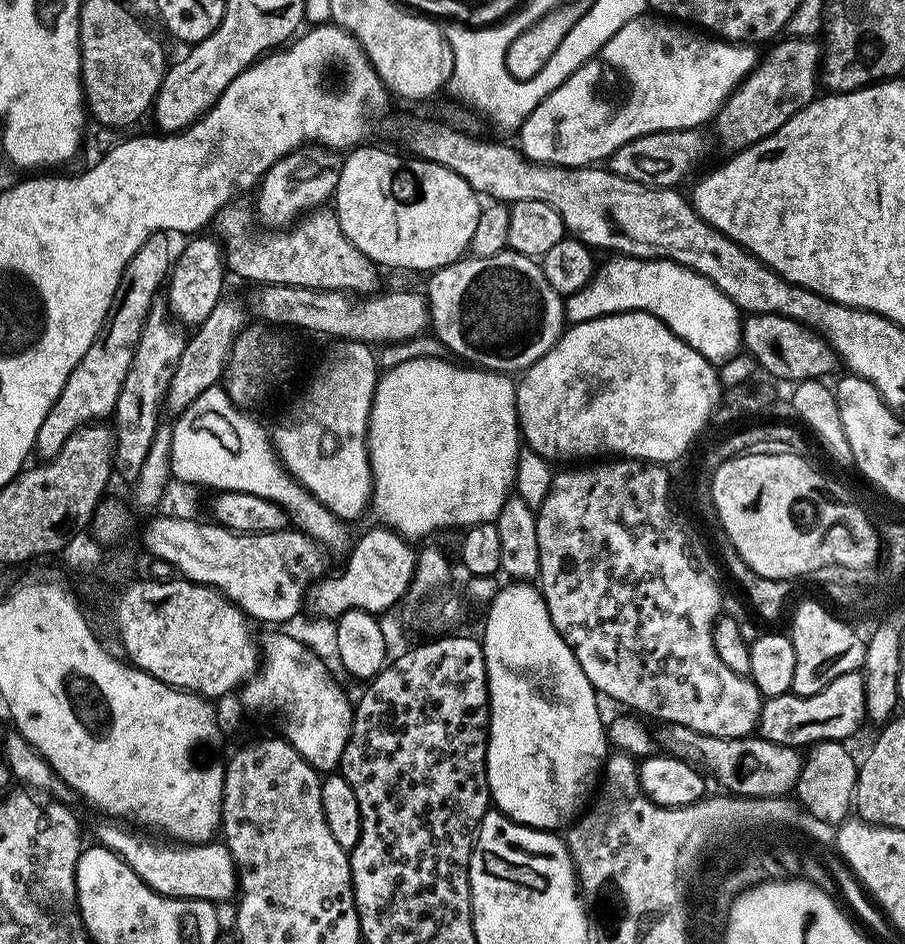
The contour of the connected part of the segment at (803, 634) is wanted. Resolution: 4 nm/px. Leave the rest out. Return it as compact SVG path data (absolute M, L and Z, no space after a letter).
M804 600L797 606L792 616L790 635L794 646L794 682L791 692L796 696L818 694L830 686L834 678L863 669L865 637L860 637L846 621L827 612L816 600Z

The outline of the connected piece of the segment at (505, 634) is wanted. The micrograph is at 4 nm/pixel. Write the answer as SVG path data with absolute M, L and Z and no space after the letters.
M508 582L497 591L492 603L487 605L484 616L484 661L488 675L488 795L491 803L516 824L525 824L528 828L541 830L560 830L571 825L581 815L582 809L589 803L590 797L597 791L598 781L604 771L604 761L610 755L610 741L606 735L606 720L600 717L600 708L596 705L598 693L592 687L578 658L570 650L568 643L558 634L550 618L550 610L544 601L544 593L532 582Z

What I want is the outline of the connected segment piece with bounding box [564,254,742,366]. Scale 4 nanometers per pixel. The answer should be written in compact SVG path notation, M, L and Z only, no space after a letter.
M619 254L611 258L597 267L585 288L564 300L569 321L597 320L616 312L649 312L711 364L721 366L741 355L742 313L714 282L672 260L639 260Z

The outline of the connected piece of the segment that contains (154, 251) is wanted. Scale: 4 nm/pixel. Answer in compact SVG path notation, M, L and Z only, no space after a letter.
M155 232L142 246L138 246L138 254L126 262L126 270L116 287L108 317L94 338L90 350L82 354L82 362L74 366L70 378L66 378L66 386L62 386L62 394L50 406L50 414L38 426L35 455L41 461L52 460L62 450L66 438L83 428L86 424L104 422L112 415L118 402L118 390L122 390L122 382L126 382L126 373L134 362L134 350L138 346L138 338L142 334L142 326L146 322L146 314L151 310L156 296L161 295L172 271L174 247L169 233Z

